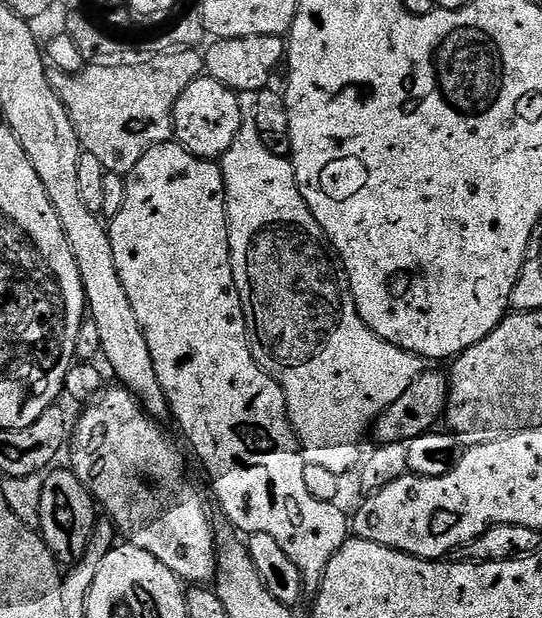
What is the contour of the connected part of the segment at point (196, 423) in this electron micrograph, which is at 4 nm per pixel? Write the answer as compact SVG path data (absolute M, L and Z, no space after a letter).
M177 144L153 146L147 154L140 156L140 164L136 164L136 168L132 168L130 173L125 175L125 180L124 208L120 208L120 212L116 212L116 216L109 219L108 222L112 240L112 256L116 256L116 272L120 272L120 284L124 284L124 292L128 292L128 301L132 304L132 312L136 312L136 320L144 332L144 340L148 340L148 352L152 352L152 364L156 368L156 376L160 380L160 388L166 397L169 413L172 418L174 414L183 436L190 441L195 456L202 461L202 466L206 469L211 484L214 485L214 498L218 501L223 516L236 529L243 530L243 535L272 536L272 540L276 540L276 544L280 544L280 548L284 548L288 560L292 560L292 564L296 564L296 568L300 568L303 587L310 592L317 591L318 587L322 585L324 572L328 568L332 556L336 556L336 552L340 552L340 548L348 540L352 526L348 521L348 514L341 510L341 505L316 500L316 496L312 496L312 492L308 492L308 487L304 485L306 459L302 456L298 437L294 434L294 427L290 425L290 419L286 416L284 392L280 388L280 384L276 384L276 380L272 380L272 376L268 376L268 372L264 372L260 368L260 364L256 364L250 351L250 335L246 333L244 308L240 300L240 292L236 288L236 280L232 276L230 230L226 226L226 189L222 179L221 165L214 160L197 158L195 154Z

